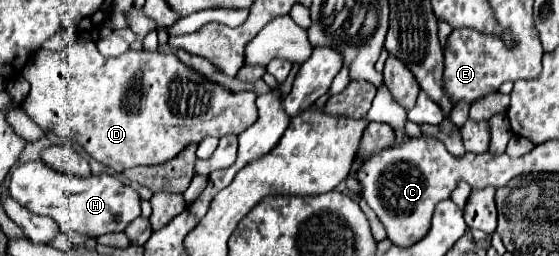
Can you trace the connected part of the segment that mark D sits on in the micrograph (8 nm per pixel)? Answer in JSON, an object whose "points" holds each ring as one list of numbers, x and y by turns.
{"points":[[79,33,65,49,61,49,61,51,47,51,47,49,41,49,41,51,37,51,33,57,31,57,31,61,25,65,25,69,23,69,23,77,31,83,31,91,29,91,29,95,25,97,25,101,23,101,23,109,25,109,25,113,29,115,29,119,33,119,43,131,55,131,59,137,71,137,73,141,77,141,79,145,83,145,85,147,85,151,93,157,93,159,97,159,99,163,103,163,103,165,107,165,107,167,113,167,117,173,123,173,125,169,131,169,131,167,135,167,135,165,157,165,157,163,163,163,163,161,167,161,167,159,171,159,171,157,175,157,183,147,187,147,189,143,199,143,199,141,203,141,205,137,223,137,223,135,227,135,227,133,233,133,233,135,239,135,241,131,245,131,247,127,251,127,253,123,255,123,255,119,257,119,257,107,255,107,255,93,231,93,231,91,227,91,227,89,223,89,223,87,219,87,217,83,211,83,211,81,207,81,205,77,201,77,199,73,195,73,193,69,189,69,189,67,185,67,175,55,163,55,163,53,159,53,159,51,155,51,155,53,147,53,147,51,133,51,133,49,129,49,129,51,125,51,123,55,119,55,119,57,103,57,101,53,99,53,99,49,97,49,97,45,95,45,95,41,91,39,91,33,87,33,87,39]]}

